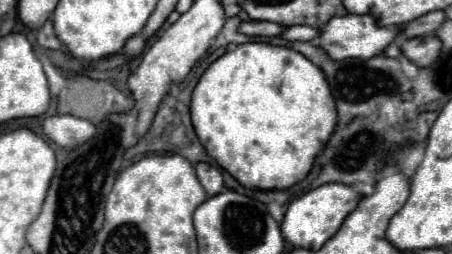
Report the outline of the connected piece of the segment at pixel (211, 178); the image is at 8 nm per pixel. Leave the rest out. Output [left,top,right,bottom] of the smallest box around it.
[196,163,224,197]

